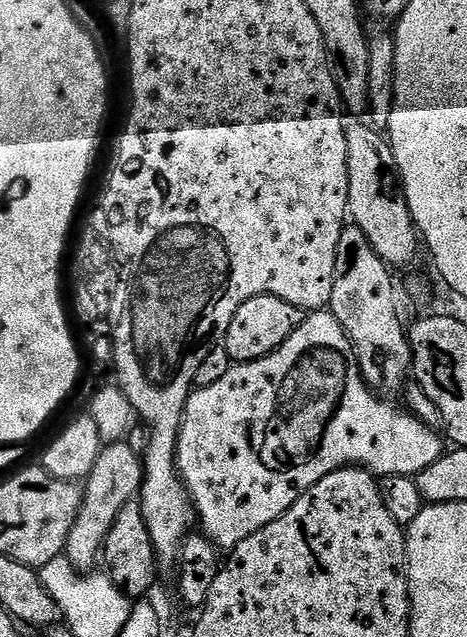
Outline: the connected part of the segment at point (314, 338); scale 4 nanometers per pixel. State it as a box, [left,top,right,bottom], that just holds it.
[178,310,444,550]

